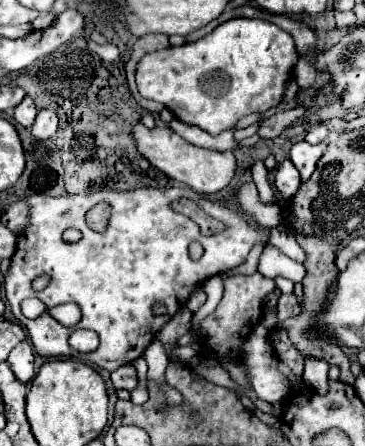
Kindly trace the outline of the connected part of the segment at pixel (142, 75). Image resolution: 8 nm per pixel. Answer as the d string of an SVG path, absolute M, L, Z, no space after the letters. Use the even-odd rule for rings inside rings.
M230 19L218 25L210 35L186 43L180 47L166 47L162 51L154 51L144 55L138 61L136 83L142 97L158 101L166 105L180 121L188 125L196 125L210 135L218 135L226 129L234 129L236 123L250 113L264 113L270 107L276 107L282 101L286 85L296 67L298 53L294 47L294 39L288 31L264 19Z

